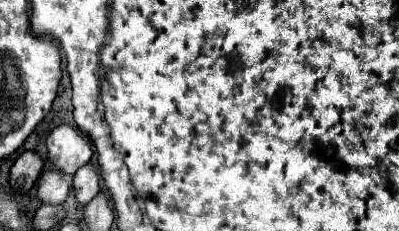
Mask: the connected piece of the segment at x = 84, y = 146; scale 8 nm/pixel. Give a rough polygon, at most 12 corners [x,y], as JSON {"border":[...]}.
{"border":[[69,125],[47,137],[47,157],[65,175],[89,163],[87,137]]}

